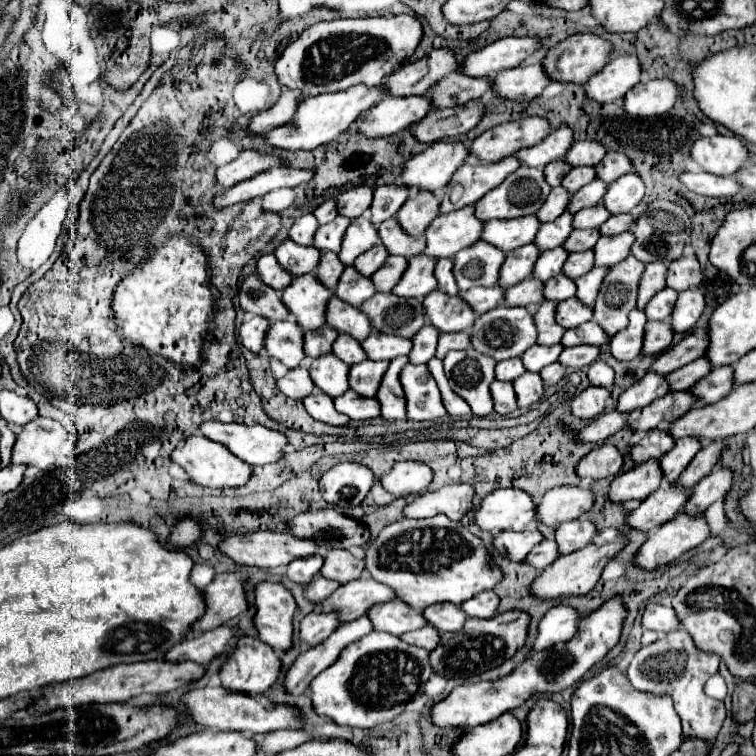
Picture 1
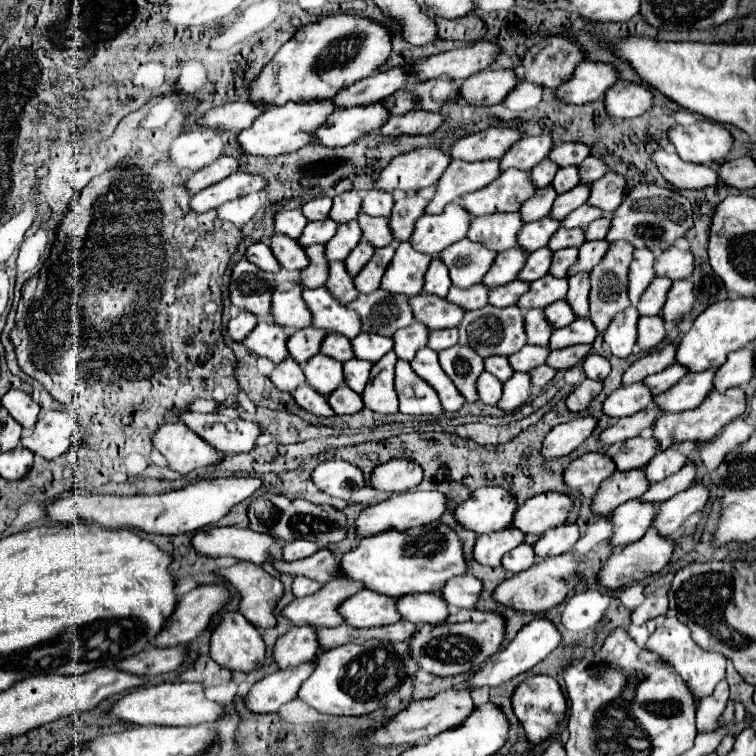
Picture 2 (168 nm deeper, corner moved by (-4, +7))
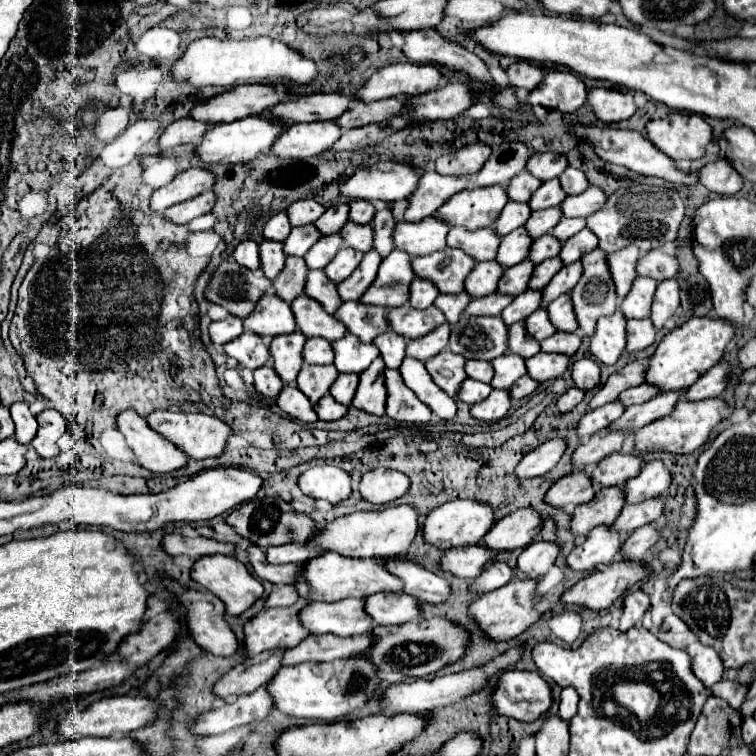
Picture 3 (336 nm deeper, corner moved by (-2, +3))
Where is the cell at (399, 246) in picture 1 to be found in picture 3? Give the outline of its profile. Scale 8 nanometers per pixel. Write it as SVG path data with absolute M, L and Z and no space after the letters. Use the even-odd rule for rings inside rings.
M346 222L340 230L340 236L342 236L346 246L356 248L360 252L368 252L372 248L372 228L370 228L370 224L362 226L362 224Z

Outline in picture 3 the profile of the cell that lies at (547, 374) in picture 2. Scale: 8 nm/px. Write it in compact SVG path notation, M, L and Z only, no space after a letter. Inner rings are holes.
M522 376L520 380L516 380L516 384L512 384L512 388L508 392L510 392L512 400L520 400L520 398L530 396L536 390L536 386L538 386L536 380L532 380L530 376Z

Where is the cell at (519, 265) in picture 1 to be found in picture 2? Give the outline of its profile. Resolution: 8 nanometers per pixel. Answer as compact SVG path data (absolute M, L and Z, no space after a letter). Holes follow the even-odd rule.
M518 246L506 250L506 252L500 252L498 260L494 260L494 268L490 268L490 272L486 272L482 282L490 284L490 288L494 288L494 286L502 286L502 284L516 280L518 272L526 264L526 258L528 258L528 252Z

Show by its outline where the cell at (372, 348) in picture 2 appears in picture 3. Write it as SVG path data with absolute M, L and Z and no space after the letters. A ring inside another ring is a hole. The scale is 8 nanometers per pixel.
M350 332L344 334L344 338L332 342L332 350L334 350L334 366L338 368L338 372L346 374L364 372L370 366L370 362L376 356L380 356L374 344L360 344L360 340L356 340L356 336L352 336Z

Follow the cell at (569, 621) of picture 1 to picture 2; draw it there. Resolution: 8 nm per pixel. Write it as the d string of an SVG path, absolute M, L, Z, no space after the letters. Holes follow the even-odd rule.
M536 618L530 624L526 624L518 636L510 642L510 646L498 654L494 654L490 658L490 662L486 662L486 666L482 666L474 676L470 676L470 680L466 682L466 686L470 688L482 688L482 686L500 686L504 682L508 682L510 678L530 670L532 666L536 666L538 662L542 662L554 648L558 648L562 644L562 634L556 628L556 624L548 618Z

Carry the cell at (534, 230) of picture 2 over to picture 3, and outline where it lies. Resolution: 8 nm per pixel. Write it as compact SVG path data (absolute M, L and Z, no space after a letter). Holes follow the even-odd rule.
M518 228L518 230L510 232L508 236L504 236L500 240L496 262L504 268L510 268L510 266L526 260L530 244L532 244L532 238L528 236L528 232L524 232L524 228Z

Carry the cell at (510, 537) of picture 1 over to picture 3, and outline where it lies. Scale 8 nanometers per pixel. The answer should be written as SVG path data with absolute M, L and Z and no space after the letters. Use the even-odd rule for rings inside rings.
M480 546L452 548L444 552L440 560L440 570L456 578L472 578L472 576L478 576L492 558L494 558L494 552L488 552Z

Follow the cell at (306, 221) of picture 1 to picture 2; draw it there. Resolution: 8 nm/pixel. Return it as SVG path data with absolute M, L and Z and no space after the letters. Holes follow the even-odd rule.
M288 210L276 214L276 232L286 234L290 238L300 238L308 220L300 210Z

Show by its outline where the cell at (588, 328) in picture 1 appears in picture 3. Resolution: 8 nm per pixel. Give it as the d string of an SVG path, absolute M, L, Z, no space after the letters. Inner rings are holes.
M556 332L540 342L542 352L556 352L566 356L572 356L578 350L578 346L580 346L580 338L576 334L566 334L566 332Z

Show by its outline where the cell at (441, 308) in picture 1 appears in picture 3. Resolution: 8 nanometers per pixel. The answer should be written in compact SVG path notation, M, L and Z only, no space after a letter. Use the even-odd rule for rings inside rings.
M404 304L400 308L388 310L390 330L404 336L406 340L420 338L420 336L432 332L432 328L438 328L444 322L446 322L444 314L436 306L426 308L426 310L416 310L416 308L412 310L410 304Z

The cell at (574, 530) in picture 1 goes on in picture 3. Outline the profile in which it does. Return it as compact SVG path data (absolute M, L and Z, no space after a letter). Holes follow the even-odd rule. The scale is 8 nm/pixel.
M538 542L538 544L528 544L522 554L518 556L516 568L522 572L524 578L540 580L548 568L554 564L558 556L558 548L552 542Z

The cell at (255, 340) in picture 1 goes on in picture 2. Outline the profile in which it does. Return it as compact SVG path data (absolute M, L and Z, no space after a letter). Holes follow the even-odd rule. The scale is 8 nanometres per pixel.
M242 310L236 318L232 318L232 320L228 322L228 330L230 330L230 336L232 336L236 342L242 342L242 340L254 330L256 324L258 324L256 316L254 316L252 312L248 312L248 310Z

